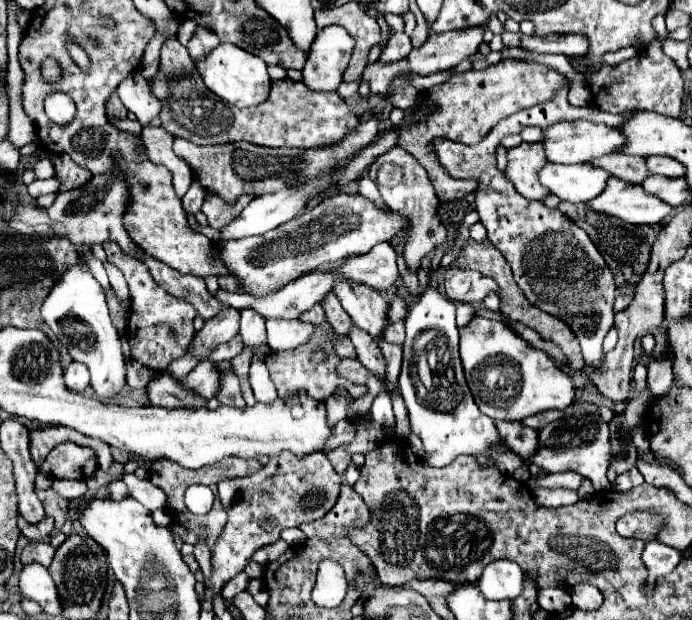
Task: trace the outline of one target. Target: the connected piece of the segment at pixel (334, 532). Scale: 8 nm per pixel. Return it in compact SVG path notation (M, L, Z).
M343 482L339 502L333 506L331 512L327 512L319 522L309 522L299 526L307 538L321 538L325 542L333 542L337 538L347 538L349 530L361 528L369 522L369 508L363 502L363 498Z

